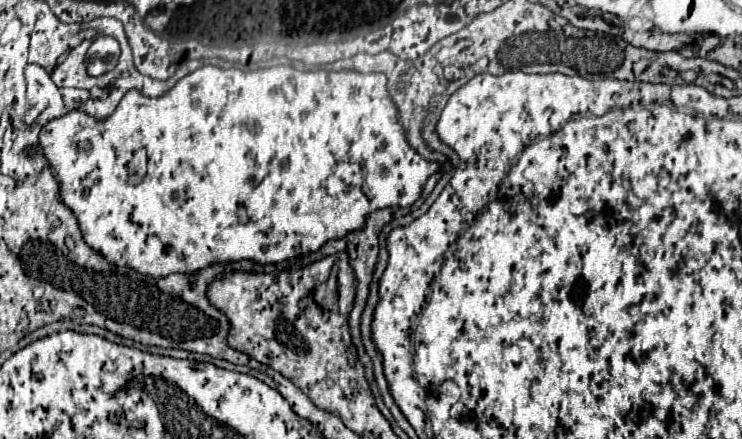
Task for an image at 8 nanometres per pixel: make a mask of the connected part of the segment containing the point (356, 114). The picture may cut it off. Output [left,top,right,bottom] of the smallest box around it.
[40,65,442,279]

